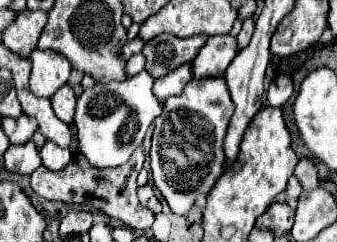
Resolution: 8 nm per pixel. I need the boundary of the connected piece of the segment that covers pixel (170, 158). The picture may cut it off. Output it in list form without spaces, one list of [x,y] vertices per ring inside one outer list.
[[[224,76],[194,78],[180,96],[164,102],[162,114],[154,120],[150,166],[156,188],[162,192],[174,214],[188,214],[198,196],[206,196],[224,172],[222,140],[234,112]]]

